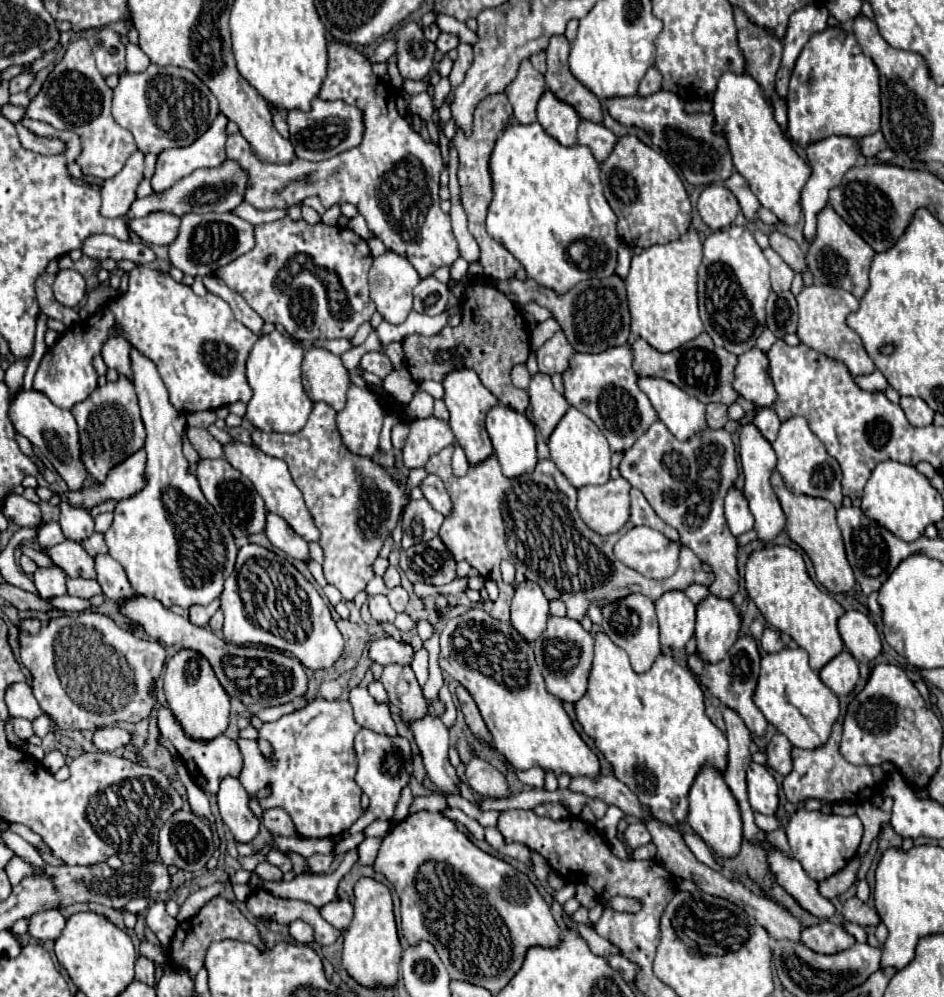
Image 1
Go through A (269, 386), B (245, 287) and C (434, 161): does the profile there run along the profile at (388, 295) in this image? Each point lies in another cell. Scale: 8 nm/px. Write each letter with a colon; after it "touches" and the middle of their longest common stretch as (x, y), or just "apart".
A: apart
B: touches (369, 285)
C: touches (408, 260)

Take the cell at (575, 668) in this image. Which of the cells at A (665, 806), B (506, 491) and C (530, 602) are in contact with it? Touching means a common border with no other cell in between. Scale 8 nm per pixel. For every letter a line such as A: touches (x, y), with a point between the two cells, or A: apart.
A: touches (589, 672)
B: touches (573, 618)
C: touches (542, 631)

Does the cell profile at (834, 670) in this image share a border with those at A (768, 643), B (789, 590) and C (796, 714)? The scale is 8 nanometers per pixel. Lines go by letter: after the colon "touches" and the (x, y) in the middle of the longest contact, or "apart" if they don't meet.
A: apart
B: touches (831, 658)
C: touches (826, 684)

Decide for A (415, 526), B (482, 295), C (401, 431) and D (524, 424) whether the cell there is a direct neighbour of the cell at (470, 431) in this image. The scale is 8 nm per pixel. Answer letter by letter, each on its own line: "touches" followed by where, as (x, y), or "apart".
A: apart
B: touches (478, 378)
C: apart
D: touches (486, 429)

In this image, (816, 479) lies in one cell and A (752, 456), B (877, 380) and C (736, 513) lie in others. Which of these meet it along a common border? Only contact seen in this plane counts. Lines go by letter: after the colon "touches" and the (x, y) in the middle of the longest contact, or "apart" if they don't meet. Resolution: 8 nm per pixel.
A: touches (775, 455)
B: apart
C: apart

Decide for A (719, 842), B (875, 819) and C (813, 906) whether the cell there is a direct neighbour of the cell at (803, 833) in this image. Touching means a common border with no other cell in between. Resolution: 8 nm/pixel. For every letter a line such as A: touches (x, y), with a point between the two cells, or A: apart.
A: apart
B: touches (862, 835)
C: touches (804, 869)

